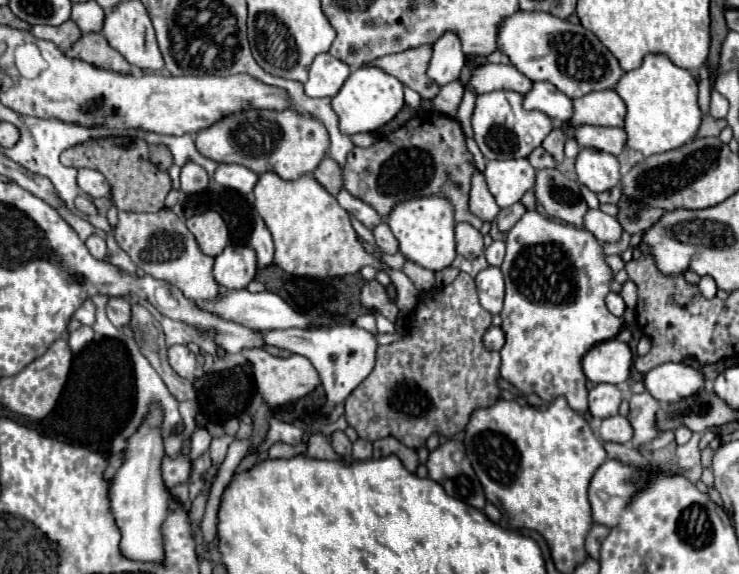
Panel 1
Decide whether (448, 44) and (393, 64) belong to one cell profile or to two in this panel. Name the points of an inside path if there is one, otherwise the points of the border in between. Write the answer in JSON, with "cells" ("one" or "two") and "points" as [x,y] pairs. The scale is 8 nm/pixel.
{"cells":"two","points":[[432,46],[432,57],[429,61],[429,66],[427,67],[426,74],[427,77],[431,81],[434,81],[437,85],[439,85],[440,88]]}

